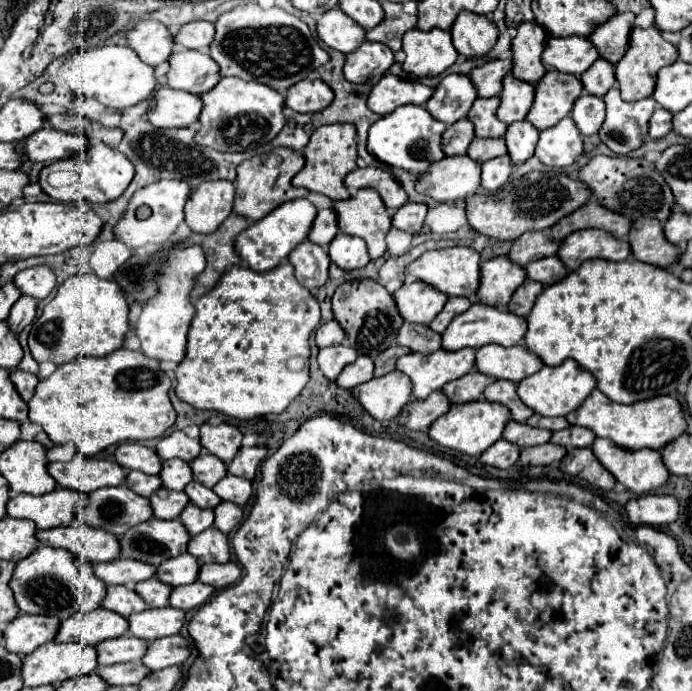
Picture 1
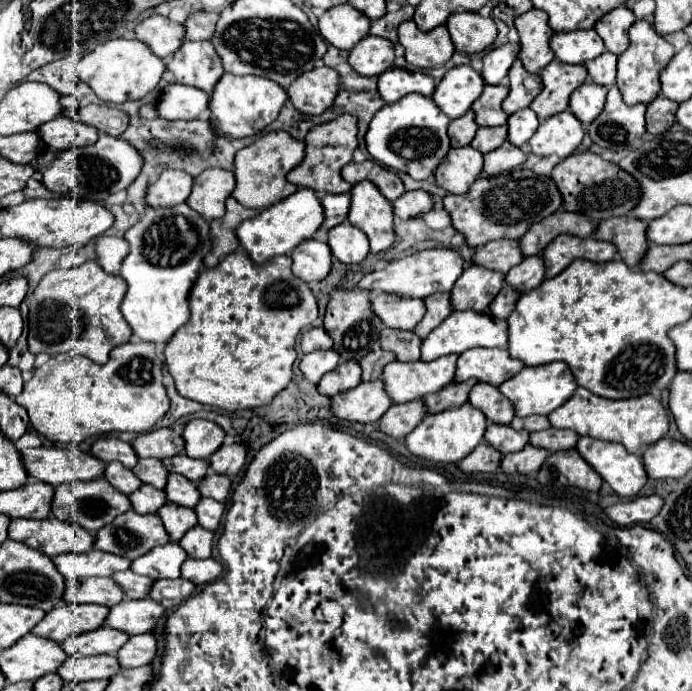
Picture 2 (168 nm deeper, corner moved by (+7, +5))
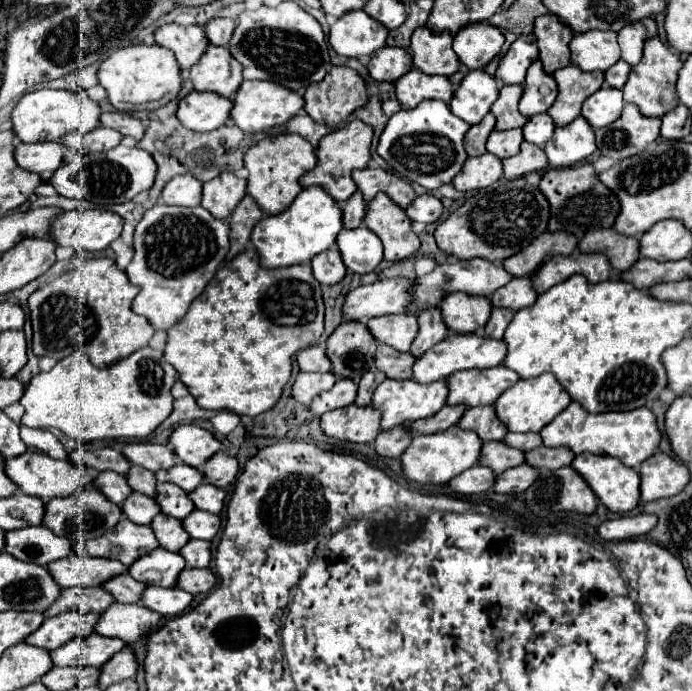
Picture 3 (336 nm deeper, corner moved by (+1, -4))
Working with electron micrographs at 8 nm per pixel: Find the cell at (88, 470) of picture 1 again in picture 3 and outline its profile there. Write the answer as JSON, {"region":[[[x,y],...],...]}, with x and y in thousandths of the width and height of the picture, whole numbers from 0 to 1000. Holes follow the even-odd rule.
{"region":[[[39,653],[27,661],[7,667],[7,685],[10,690],[30,708],[36,716],[59,719],[59,722],[77,722],[77,719],[97,719],[103,713],[111,713],[120,702],[129,702],[134,696],[134,687],[123,679],[114,679],[103,664],[77,664],[56,653]]]}

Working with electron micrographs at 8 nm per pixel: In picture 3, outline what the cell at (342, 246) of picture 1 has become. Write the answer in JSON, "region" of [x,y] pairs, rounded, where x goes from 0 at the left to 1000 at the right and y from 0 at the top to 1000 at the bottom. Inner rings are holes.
{"region":[[[527,326],[510,334],[496,331],[487,343],[487,357],[507,395],[536,395],[553,378],[551,346]]]}

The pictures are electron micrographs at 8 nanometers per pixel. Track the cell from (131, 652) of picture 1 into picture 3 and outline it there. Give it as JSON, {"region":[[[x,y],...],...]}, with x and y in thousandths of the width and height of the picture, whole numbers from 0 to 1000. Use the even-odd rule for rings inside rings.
{"region":[[[132,916],[126,922],[108,922],[85,939],[74,942],[74,957],[82,965],[143,965],[152,962],[178,936],[181,931],[172,925]]]}

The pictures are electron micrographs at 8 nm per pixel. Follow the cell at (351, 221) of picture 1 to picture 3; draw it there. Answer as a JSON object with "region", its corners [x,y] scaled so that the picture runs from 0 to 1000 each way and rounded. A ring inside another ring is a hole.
{"region":[[[548,279],[536,294],[530,294],[525,323],[553,349],[556,378],[591,375],[608,357],[605,343],[594,331],[594,317],[556,279]]]}

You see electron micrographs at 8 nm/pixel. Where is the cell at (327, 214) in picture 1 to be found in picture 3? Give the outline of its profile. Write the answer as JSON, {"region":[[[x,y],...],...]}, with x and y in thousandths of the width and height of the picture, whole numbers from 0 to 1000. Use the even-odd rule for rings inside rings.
{"region":[[[513,276],[504,285],[504,291],[499,294],[499,300],[496,300],[496,326],[499,326],[499,331],[519,329],[525,314],[527,314],[527,305],[530,305],[527,288],[525,288],[525,282],[519,276]]]}

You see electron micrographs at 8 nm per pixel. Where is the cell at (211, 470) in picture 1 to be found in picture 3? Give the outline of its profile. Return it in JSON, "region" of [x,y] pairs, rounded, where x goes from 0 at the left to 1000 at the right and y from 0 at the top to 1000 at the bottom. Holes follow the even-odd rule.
{"region":[[[253,670],[241,682],[227,682],[224,690],[227,690],[227,696],[244,696],[244,699],[259,702],[267,713],[279,711],[288,699],[293,699],[293,685],[288,679],[264,673],[264,670]]]}

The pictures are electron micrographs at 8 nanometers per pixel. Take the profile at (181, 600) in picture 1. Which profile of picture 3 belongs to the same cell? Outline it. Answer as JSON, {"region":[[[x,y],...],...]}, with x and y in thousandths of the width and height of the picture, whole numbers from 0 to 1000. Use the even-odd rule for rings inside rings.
{"region":[[[210,849],[210,855],[204,858],[204,870],[210,878],[227,884],[236,893],[250,893],[264,887],[276,870],[279,861],[270,855],[262,855],[256,849],[247,852],[236,852],[236,849]]]}

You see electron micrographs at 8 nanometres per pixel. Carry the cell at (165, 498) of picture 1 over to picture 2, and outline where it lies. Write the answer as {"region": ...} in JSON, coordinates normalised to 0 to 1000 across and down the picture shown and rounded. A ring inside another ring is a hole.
{"region":[[[204,700],[198,712],[186,715],[186,724],[192,729],[192,738],[201,744],[227,744],[227,738],[241,726],[238,709],[227,709],[215,700]]]}

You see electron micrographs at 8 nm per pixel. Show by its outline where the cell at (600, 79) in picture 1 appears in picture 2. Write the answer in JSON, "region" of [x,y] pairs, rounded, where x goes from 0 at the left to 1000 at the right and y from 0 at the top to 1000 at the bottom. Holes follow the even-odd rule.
{"region":[[[871,75],[868,81],[845,90],[842,96],[851,104],[851,116],[857,116],[860,122],[868,122],[868,124],[883,124],[889,119],[889,90],[892,90],[889,78]]]}

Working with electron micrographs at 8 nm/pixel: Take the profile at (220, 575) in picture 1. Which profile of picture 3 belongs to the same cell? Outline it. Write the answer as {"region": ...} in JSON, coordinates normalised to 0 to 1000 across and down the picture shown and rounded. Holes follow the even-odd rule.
{"region":[[[267,821],[264,829],[259,829],[256,849],[276,861],[290,861],[290,858],[302,858],[311,849],[311,844],[314,844],[314,838],[305,823]]]}

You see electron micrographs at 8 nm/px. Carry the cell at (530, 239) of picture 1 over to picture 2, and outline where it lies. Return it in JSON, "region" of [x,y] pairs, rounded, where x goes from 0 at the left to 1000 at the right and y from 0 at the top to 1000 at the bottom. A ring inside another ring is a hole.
{"region":[[[712,347],[689,359],[684,382],[701,385],[707,391],[736,394],[741,385],[747,385],[759,370],[753,368],[747,347]]]}

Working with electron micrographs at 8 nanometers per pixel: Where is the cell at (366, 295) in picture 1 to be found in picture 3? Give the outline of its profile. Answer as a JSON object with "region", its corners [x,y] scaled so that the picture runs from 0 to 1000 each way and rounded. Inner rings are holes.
{"region":[[[519,465],[493,467],[473,491],[473,517],[487,546],[519,551],[539,531],[545,493]]]}

